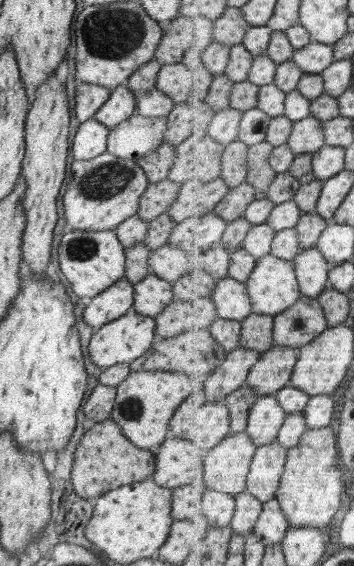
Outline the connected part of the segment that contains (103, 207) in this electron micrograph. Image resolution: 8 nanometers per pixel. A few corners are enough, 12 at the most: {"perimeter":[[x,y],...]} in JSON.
{"perimeter":[[105,151],[73,161],[67,230],[114,230],[138,214],[148,178]]}

